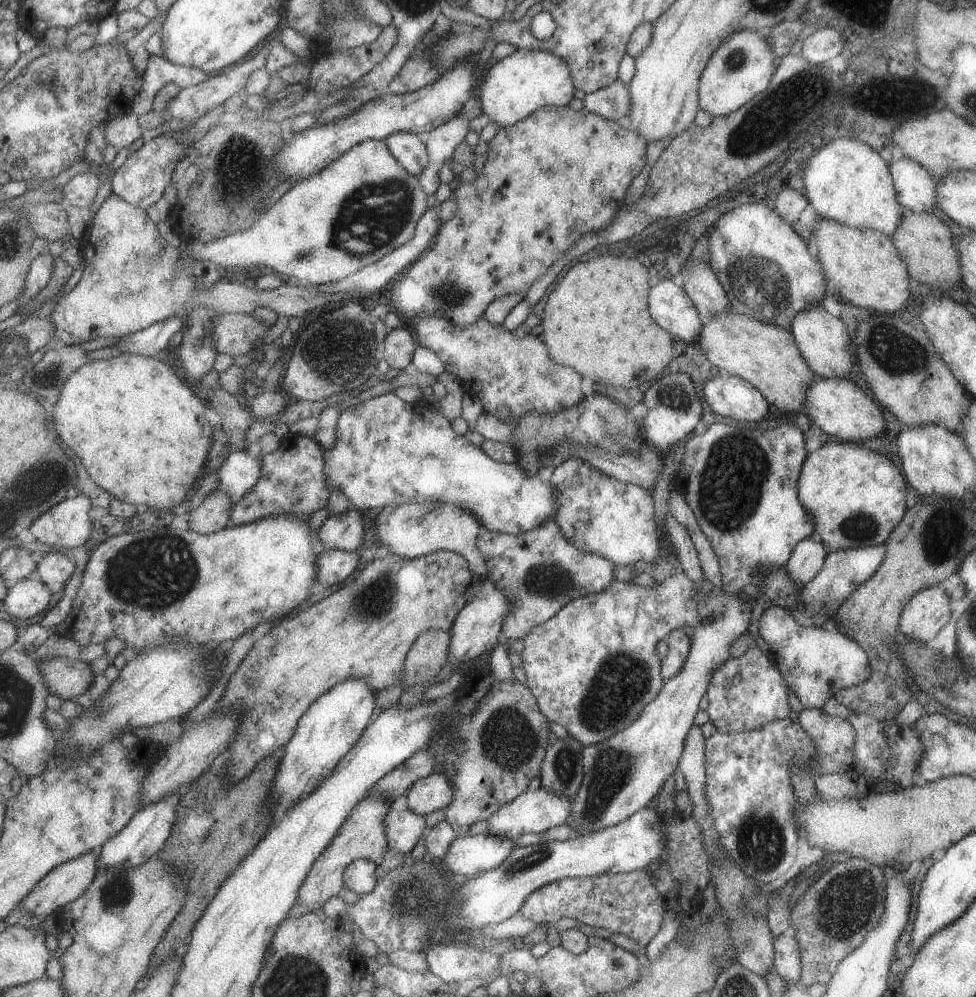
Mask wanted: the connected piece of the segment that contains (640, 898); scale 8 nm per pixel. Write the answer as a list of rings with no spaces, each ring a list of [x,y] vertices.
[[[635,870],[593,877],[566,877],[551,882],[527,898],[521,914],[537,924],[555,925],[562,919],[574,919],[579,924],[623,934],[640,947],[637,952],[639,960],[645,962],[645,946],[661,928],[665,911],[661,894],[654,888],[651,876],[645,870]]]

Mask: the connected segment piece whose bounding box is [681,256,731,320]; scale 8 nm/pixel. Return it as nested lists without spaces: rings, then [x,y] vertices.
[[[689,256],[682,263],[683,273],[683,290],[687,293],[687,297],[693,302],[698,316],[701,320],[709,319],[711,316],[723,314],[730,310],[729,300],[725,296],[725,291],[721,283],[717,280],[715,273],[711,270],[710,264],[705,261],[695,261]]]

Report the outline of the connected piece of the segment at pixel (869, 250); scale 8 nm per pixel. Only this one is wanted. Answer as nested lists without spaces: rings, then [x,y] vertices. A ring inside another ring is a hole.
[[[821,218],[810,234],[816,240],[816,257],[821,263],[827,287],[839,295],[841,302],[889,315],[907,306],[909,273],[890,237],[873,229],[854,229]]]

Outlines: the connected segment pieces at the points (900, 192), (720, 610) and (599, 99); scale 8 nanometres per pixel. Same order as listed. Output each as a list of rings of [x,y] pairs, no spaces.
[[[902,157],[887,162],[897,202],[914,213],[931,213],[938,208],[936,178],[911,159]]]
[[[669,513],[664,515],[664,519],[664,527],[668,540],[675,549],[677,562],[691,580],[701,622],[693,626],[689,654],[683,667],[679,668],[675,676],[663,680],[657,696],[643,706],[638,719],[610,739],[582,748],[582,768],[585,775],[574,799],[573,814],[566,823],[573,829],[572,835],[591,834],[623,823],[623,820],[630,819],[660,793],[667,777],[677,769],[687,732],[693,725],[699,701],[705,695],[713,672],[730,659],[733,640],[746,634],[750,626],[749,604],[737,594],[727,594],[725,588],[710,585],[701,572],[687,530],[679,522],[675,522],[675,518]]]
[[[619,80],[600,88],[598,91],[587,93],[582,99],[583,108],[610,121],[625,120],[630,111],[630,93],[628,84]]]

